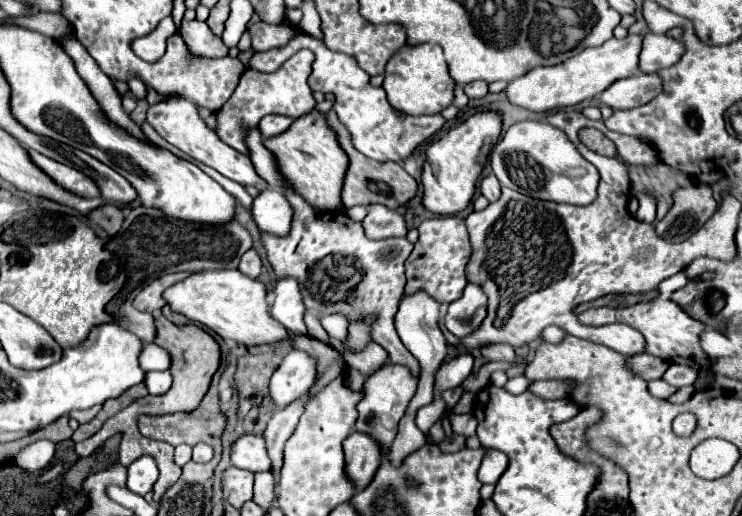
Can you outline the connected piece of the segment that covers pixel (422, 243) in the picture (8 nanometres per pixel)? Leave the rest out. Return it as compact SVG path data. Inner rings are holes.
M438 216L432 220L426 220L418 226L420 238L414 244L412 254L406 260L406 288L404 294L412 294L416 290L428 292L436 302L454 302L462 296L466 282L464 268L470 260L470 240L466 224L460 216Z

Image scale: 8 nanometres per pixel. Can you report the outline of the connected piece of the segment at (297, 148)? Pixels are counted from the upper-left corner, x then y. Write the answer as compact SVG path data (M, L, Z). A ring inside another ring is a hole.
M310 112L292 122L280 136L264 140L264 146L276 156L278 170L284 176L288 190L300 194L316 212L330 212L342 208L342 180L348 168L348 158L336 142L336 134L328 128L326 116Z

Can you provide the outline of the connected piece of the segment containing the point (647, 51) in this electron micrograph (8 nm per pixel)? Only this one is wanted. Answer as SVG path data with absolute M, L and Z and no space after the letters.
M648 34L642 40L642 50L638 56L638 70L644 74L654 74L662 68L670 68L684 54L680 40L666 34Z

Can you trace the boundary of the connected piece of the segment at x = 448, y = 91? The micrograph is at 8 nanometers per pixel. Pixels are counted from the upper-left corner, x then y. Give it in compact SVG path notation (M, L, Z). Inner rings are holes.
M404 44L404 48L400 48L400 52L396 52L396 56L392 56L392 60L386 64L382 88L386 90L392 108L408 116L420 116L440 114L444 108L452 106L456 82L452 82L444 52L438 44L418 44L416 48L408 48L408 44Z

